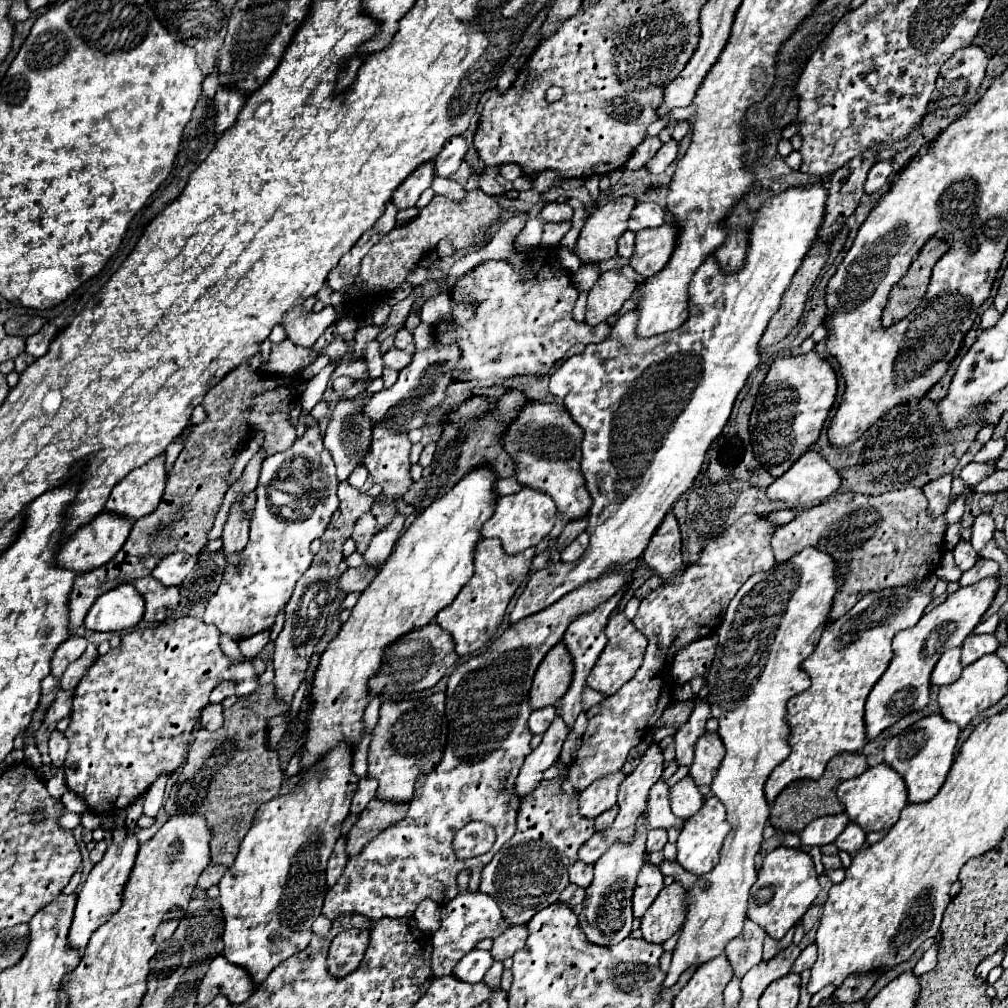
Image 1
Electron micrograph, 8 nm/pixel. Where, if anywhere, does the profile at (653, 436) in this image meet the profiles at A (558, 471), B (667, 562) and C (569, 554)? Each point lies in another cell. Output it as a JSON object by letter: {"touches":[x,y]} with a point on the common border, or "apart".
{"A":{"touches":[580,453]},"B":{"touches":[654,532]},"C":{"touches":[582,554]}}

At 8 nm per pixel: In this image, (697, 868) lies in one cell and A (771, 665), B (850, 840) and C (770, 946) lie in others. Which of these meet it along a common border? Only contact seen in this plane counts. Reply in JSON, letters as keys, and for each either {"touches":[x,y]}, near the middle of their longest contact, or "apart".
{"A":{"touches":[726,834]},"B":"apart","C":"apart"}

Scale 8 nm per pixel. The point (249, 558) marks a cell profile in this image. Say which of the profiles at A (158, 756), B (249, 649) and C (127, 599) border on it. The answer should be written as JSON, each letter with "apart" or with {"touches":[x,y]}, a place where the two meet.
{"A":{"touches":[211,623]},"B":{"touches":[254,634]},"C":"apart"}

